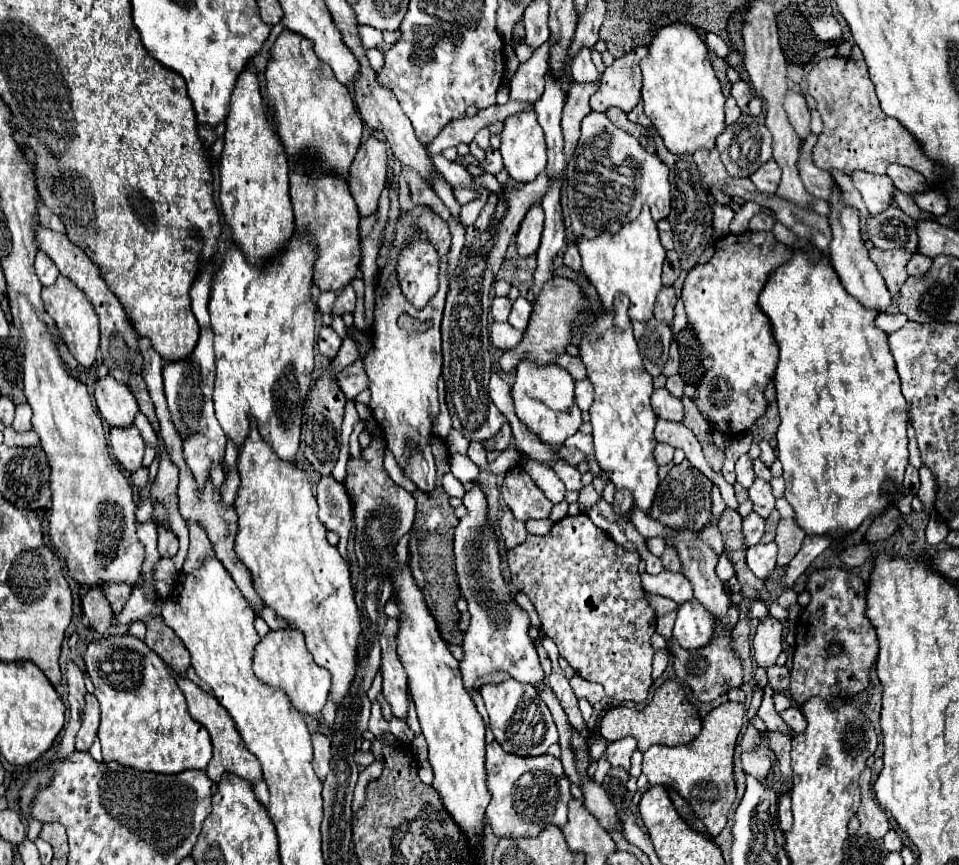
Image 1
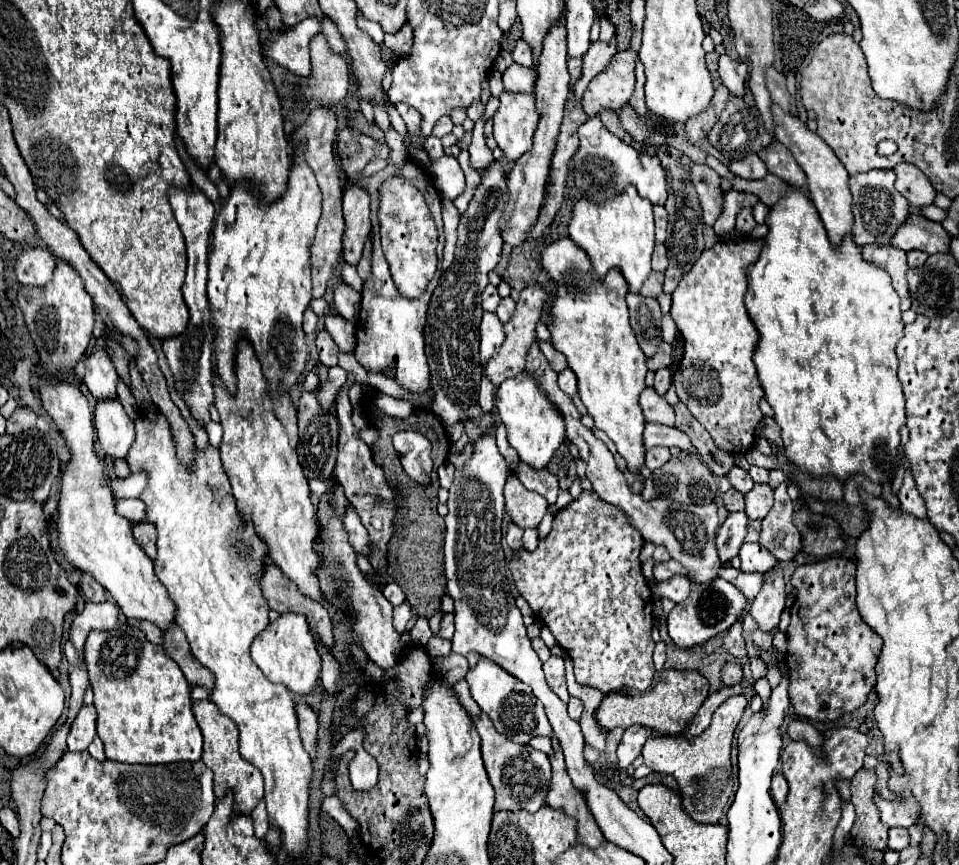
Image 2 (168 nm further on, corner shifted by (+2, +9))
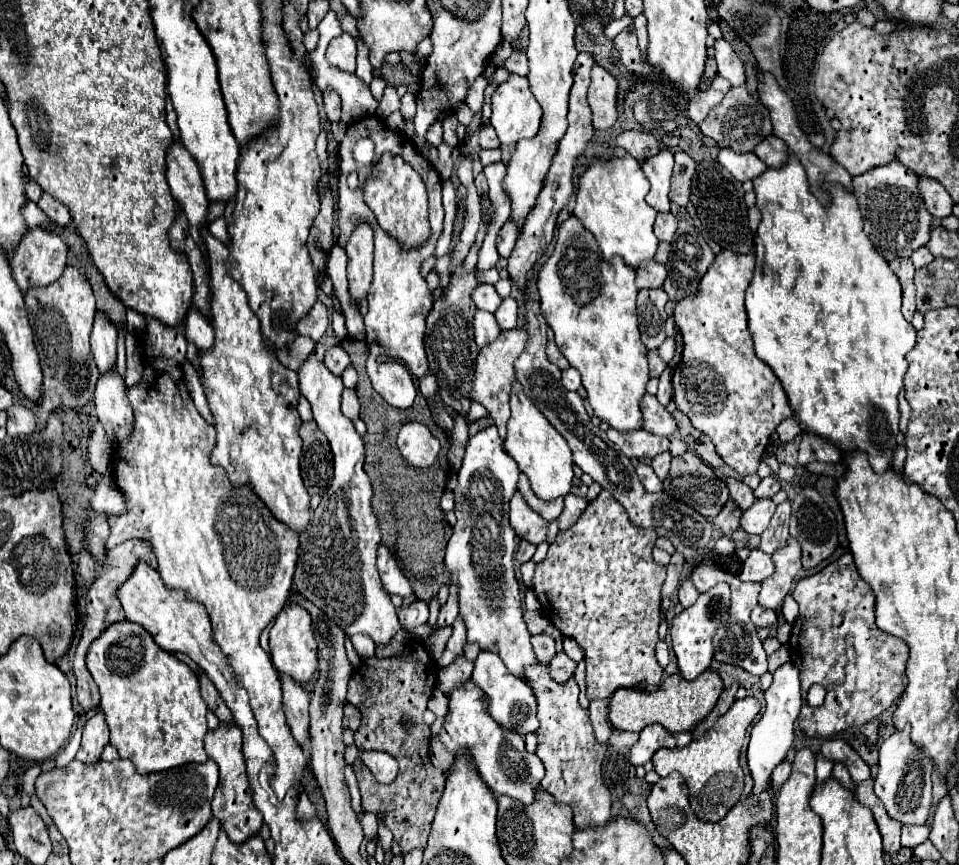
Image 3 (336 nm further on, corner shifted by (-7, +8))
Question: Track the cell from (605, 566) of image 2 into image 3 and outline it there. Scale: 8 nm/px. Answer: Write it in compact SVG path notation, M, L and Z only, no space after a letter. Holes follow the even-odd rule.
M601 492L569 530L557 534L547 558L535 568L533 590L541 602L541 612L563 636L573 638L585 650L589 700L611 698L619 688L659 686L661 682L663 668L655 658L655 644L659 640L657 628L661 622L661 586L667 570L651 558L655 540L657 534L651 528L631 524L629 516L625 516L625 508L621 508L609 492Z

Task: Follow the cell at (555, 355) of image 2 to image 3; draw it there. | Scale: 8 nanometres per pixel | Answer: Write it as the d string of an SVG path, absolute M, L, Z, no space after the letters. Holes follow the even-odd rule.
M549 342L547 344L547 350L545 350L545 354L547 354L547 358L555 364L555 366L559 366L561 370L565 370L565 368L569 368L569 362L567 362L567 358L559 352L559 348L555 346L555 342Z

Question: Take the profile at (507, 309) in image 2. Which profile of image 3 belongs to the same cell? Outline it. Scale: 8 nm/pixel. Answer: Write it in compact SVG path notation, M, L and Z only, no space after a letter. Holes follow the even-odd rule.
M505 298L495 312L495 318L501 330L513 330L517 326L517 302L513 298Z

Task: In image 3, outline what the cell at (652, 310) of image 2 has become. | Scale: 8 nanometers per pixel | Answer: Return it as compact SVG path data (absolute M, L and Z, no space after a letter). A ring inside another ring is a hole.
M661 288L651 290L639 290L637 296L637 318L639 318L639 332L641 342L647 346L647 350L655 350L665 340L665 304L667 294Z

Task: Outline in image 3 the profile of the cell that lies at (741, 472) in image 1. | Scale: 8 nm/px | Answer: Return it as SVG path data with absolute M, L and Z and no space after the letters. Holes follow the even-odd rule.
M727 478L725 482L727 482L727 488L729 488L729 498L737 504L739 510L747 510L755 500L753 490L747 484L743 484L743 482L735 480L735 478Z

